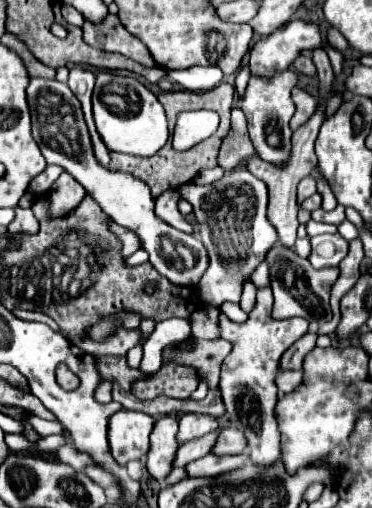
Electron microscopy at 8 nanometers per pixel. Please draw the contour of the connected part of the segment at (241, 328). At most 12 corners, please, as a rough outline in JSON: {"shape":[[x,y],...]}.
{"shape":[[271,287],[245,323],[219,313],[233,349],[219,389],[259,467],[279,461],[275,373],[309,327],[275,321]]}

